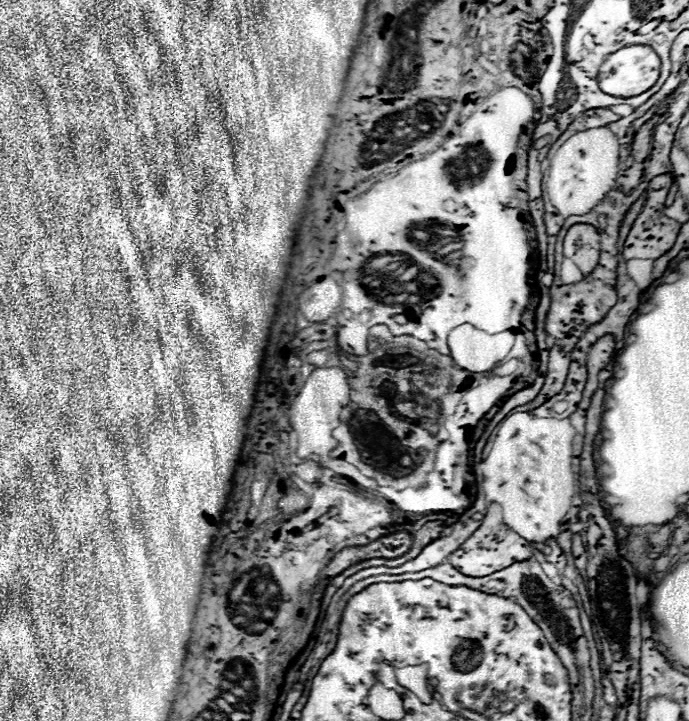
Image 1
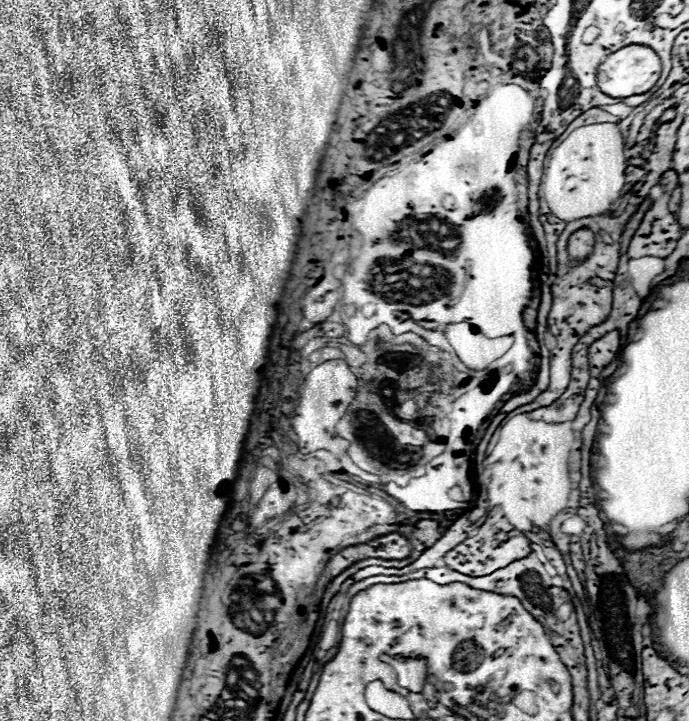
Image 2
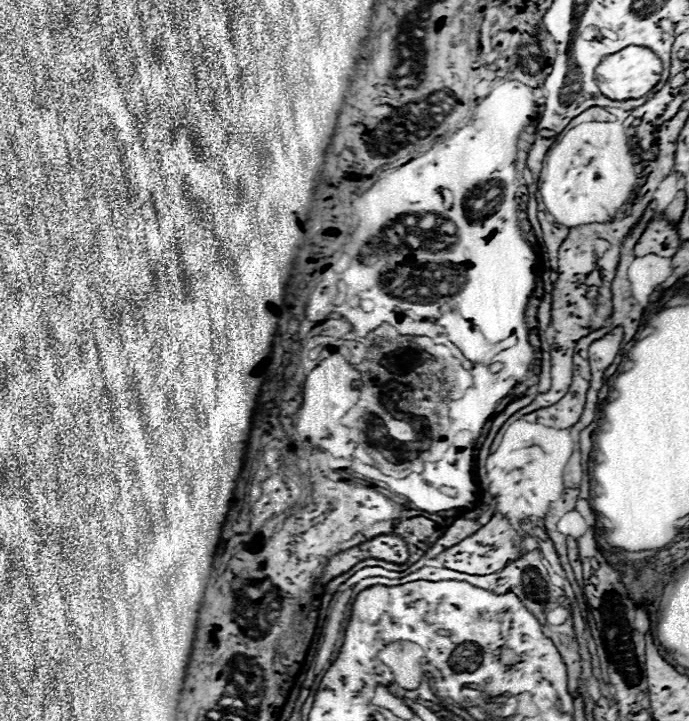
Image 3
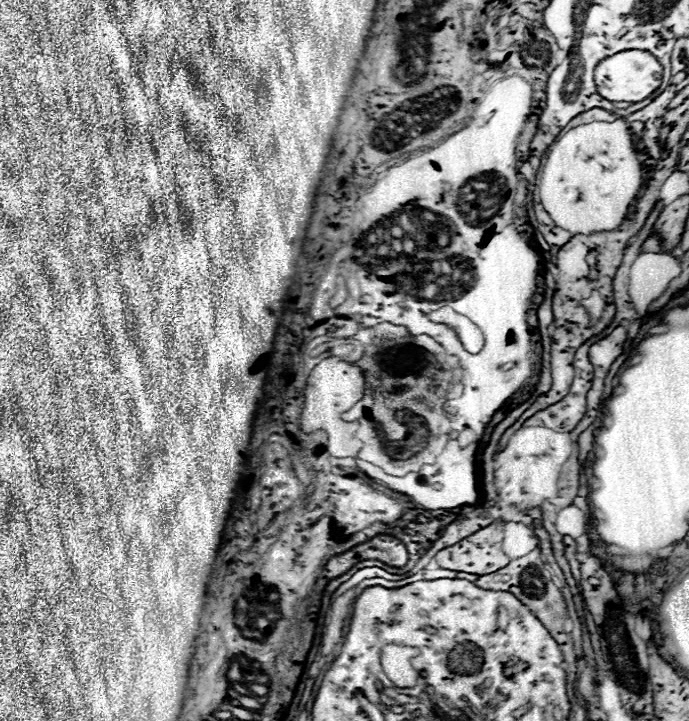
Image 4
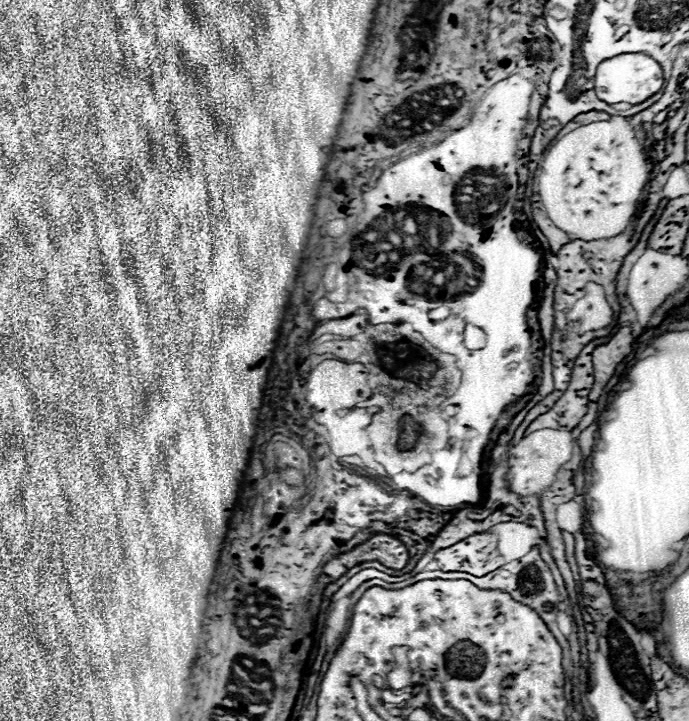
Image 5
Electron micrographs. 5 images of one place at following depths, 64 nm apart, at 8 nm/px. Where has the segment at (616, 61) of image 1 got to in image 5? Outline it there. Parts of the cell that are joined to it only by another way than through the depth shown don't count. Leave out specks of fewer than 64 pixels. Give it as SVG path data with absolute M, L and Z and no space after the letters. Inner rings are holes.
M630 52L630 54L618 54L614 58L600 62L596 68L594 84L596 84L594 86L596 96L608 104L618 104L618 102L640 104L662 88L664 76L662 76L660 64L654 58L650 58L648 54L642 54L642 52L634 52L634 54Z

